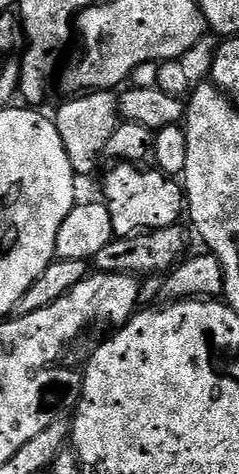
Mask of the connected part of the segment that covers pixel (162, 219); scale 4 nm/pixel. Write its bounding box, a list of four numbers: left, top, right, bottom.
[103,165,187,237]

